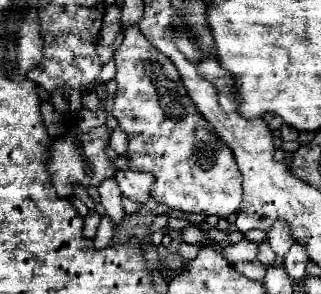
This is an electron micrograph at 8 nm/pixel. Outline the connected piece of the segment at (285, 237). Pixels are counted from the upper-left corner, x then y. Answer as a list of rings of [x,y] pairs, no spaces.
[[[276,222],[274,230],[268,234],[268,242],[270,242],[272,250],[276,252],[276,256],[278,258],[284,258],[286,256],[284,252],[288,252],[290,244],[294,242],[294,238],[292,238],[288,226],[284,226],[284,222]]]

